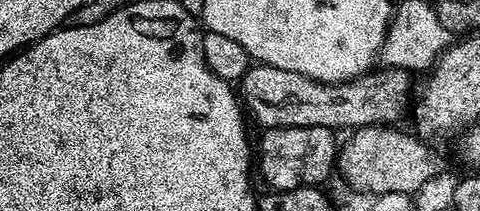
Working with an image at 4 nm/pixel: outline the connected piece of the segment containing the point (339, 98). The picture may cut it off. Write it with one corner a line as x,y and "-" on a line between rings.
256,63
238,81
237,92
250,119
252,116
263,130
309,126
354,130
374,124
391,126
399,122
395,120
402,118
406,108
408,111
413,76
404,68
384,67
382,71
375,70
341,84
321,84
307,76
293,74
293,70
277,70
277,66

